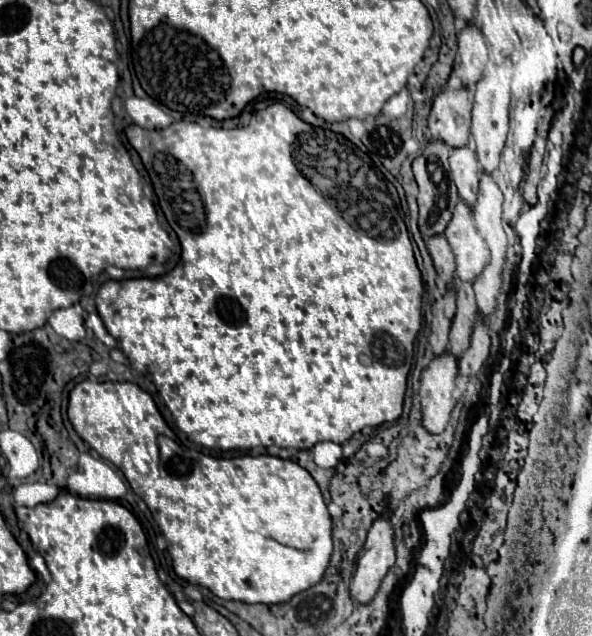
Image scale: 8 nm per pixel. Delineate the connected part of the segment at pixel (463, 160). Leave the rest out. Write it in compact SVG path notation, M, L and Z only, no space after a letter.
M460 147L460 151L452 151L450 167L452 167L452 179L458 187L460 199L470 209L474 209L476 195L478 195L480 165L476 163L476 153L472 151L472 147Z

